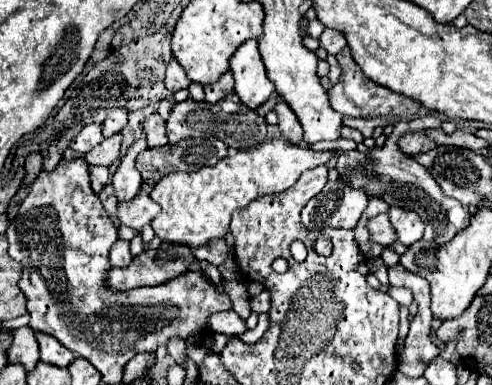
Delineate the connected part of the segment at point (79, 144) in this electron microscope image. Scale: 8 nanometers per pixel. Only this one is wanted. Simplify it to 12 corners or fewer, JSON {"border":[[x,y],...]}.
{"border":[[98,123],[86,125],[70,143],[86,153],[104,141]]}

